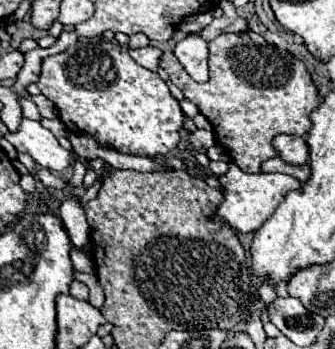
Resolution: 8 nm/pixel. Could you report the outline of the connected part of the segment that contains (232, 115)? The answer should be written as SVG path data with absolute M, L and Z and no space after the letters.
M251 30L247 32L225 32L219 34L215 40L207 44L209 48L209 80L205 84L195 84L185 76L185 70L181 64L171 64L171 54L165 54L161 68L169 74L169 80L185 94L187 100L191 100L199 112L211 122L217 144L225 150L225 154L231 158L233 164L237 164L243 172L261 172L261 164L275 156L271 140L277 134L291 134L291 136L303 136L311 128L311 112L319 106L319 92L311 80L311 74L307 72L305 64L295 58L289 52L279 52L275 46L267 44L261 34L255 34Z

